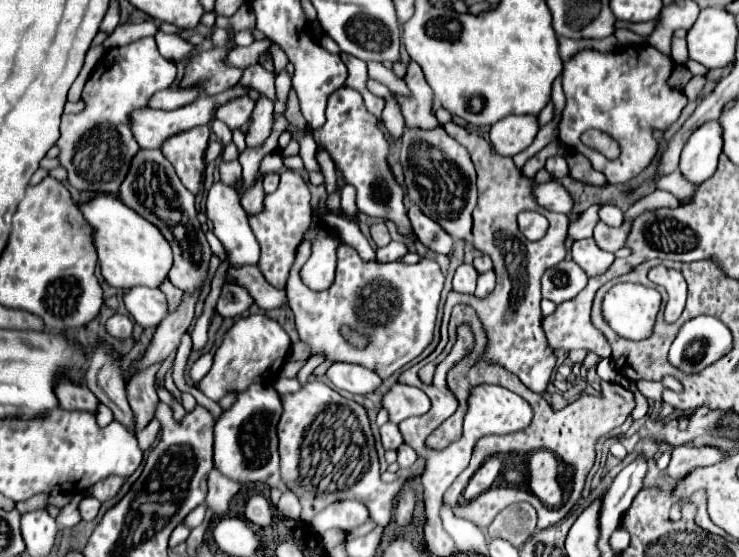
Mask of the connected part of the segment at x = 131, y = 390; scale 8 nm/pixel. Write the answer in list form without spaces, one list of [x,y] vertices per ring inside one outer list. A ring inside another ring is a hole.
[[[157,364],[157,368],[147,368],[145,372],[139,372],[127,384],[127,398],[129,398],[129,404],[131,404],[133,414],[135,414],[135,432],[141,432],[155,416],[155,410],[157,410],[157,404],[159,404],[159,398],[157,398],[157,392],[155,392],[155,372],[157,370],[159,370],[159,364]]]

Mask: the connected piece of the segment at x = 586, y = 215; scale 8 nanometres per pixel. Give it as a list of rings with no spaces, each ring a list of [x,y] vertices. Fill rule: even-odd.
[[[595,204],[595,206],[587,208],[577,220],[571,220],[569,222],[569,228],[567,228],[567,238],[571,238],[571,240],[589,238],[593,234],[593,228],[595,228],[597,220],[599,220],[597,210],[599,210],[599,206]]]

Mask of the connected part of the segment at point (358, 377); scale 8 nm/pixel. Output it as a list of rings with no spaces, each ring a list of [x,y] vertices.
[[[333,362],[327,370],[327,378],[337,388],[343,388],[351,394],[367,394],[381,384],[381,378],[373,370],[349,362]]]

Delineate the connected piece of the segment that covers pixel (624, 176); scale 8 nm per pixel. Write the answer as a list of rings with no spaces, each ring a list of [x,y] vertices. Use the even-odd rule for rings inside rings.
[[[649,44],[613,52],[599,52],[593,48],[579,50],[563,62],[563,90],[567,106],[559,124],[559,140],[573,152],[587,156],[593,168],[605,172],[611,184],[629,182],[657,156],[659,140],[655,138],[655,132],[665,132],[687,104],[687,96],[669,86],[673,68],[675,64],[671,56],[657,52],[657,48]],[[591,128],[609,134],[621,146],[621,156],[617,160],[611,162],[601,152],[581,142],[581,134]]]

